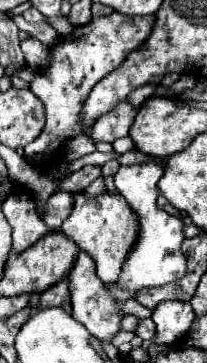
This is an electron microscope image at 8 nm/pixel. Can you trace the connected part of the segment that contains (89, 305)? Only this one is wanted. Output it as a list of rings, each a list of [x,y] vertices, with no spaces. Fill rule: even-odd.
[[[81,251],[71,273],[69,273],[69,289],[71,289],[71,305],[73,305],[73,311],[71,315],[83,323],[87,327],[87,331],[97,337],[99,341],[105,341],[105,343],[113,343],[113,339],[117,337],[117,333],[121,331],[121,317],[115,313],[115,303],[113,299],[107,295],[103,283],[99,281],[99,277],[95,275],[95,263],[93,259]]]

